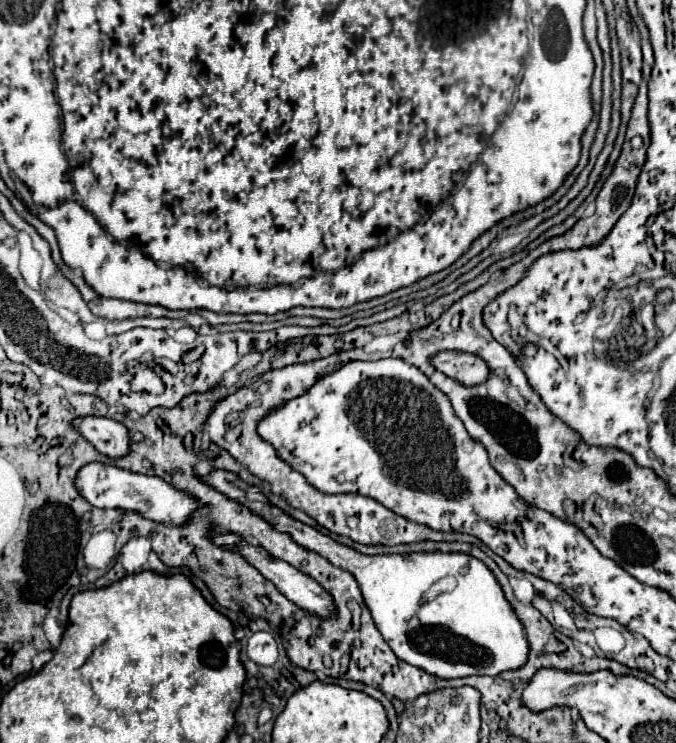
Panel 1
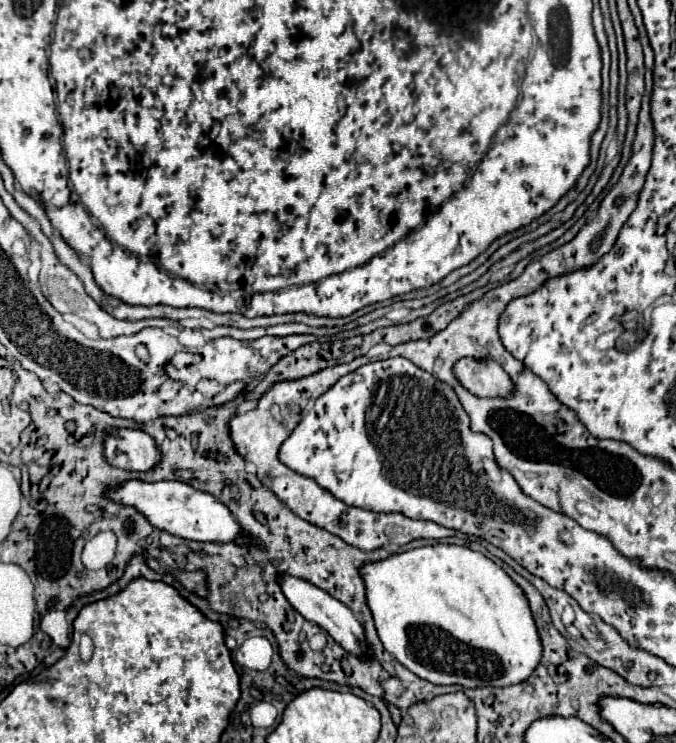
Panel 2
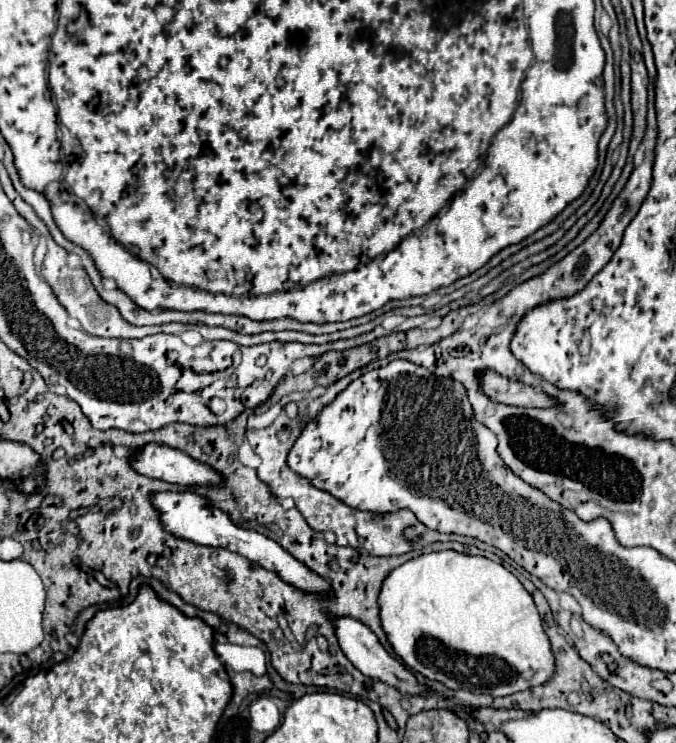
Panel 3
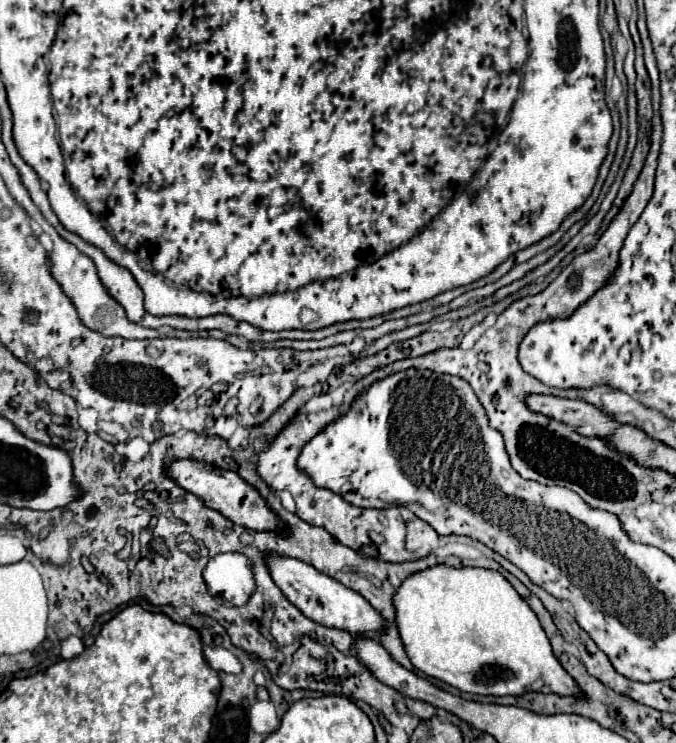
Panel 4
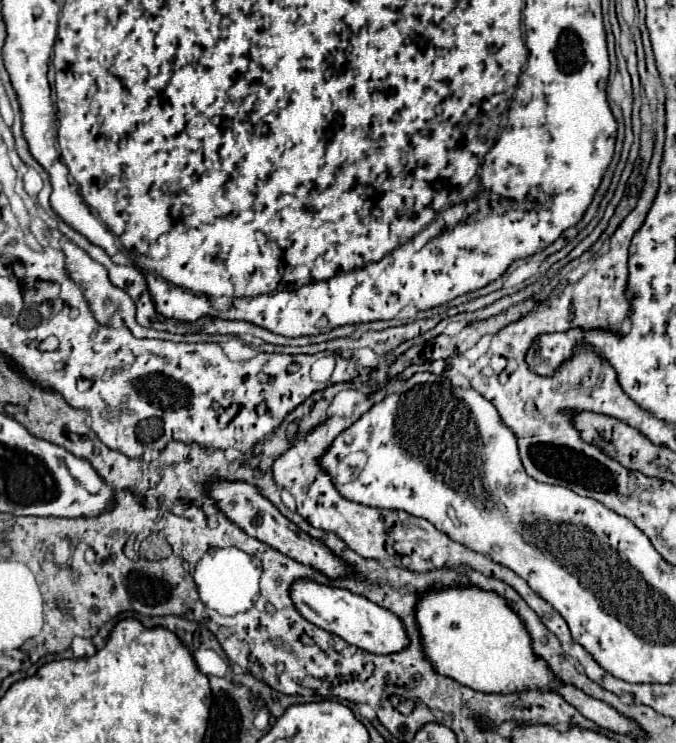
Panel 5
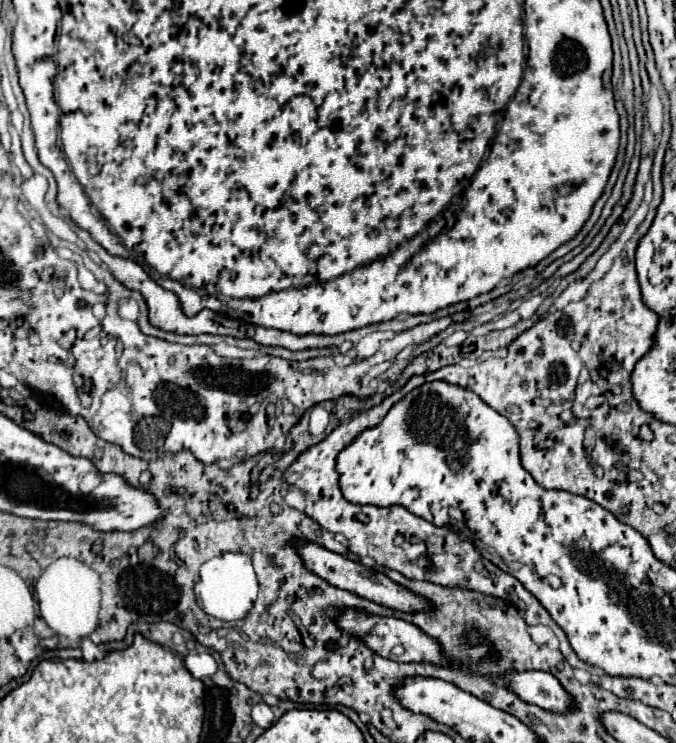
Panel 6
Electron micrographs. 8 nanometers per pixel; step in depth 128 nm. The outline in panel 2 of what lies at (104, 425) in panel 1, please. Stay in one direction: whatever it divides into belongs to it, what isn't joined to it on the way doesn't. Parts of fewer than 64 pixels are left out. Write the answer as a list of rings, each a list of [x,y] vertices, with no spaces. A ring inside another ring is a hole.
[[[112,430],[104,440],[104,454],[112,466],[134,472],[148,472],[162,460],[154,438],[142,430]]]

